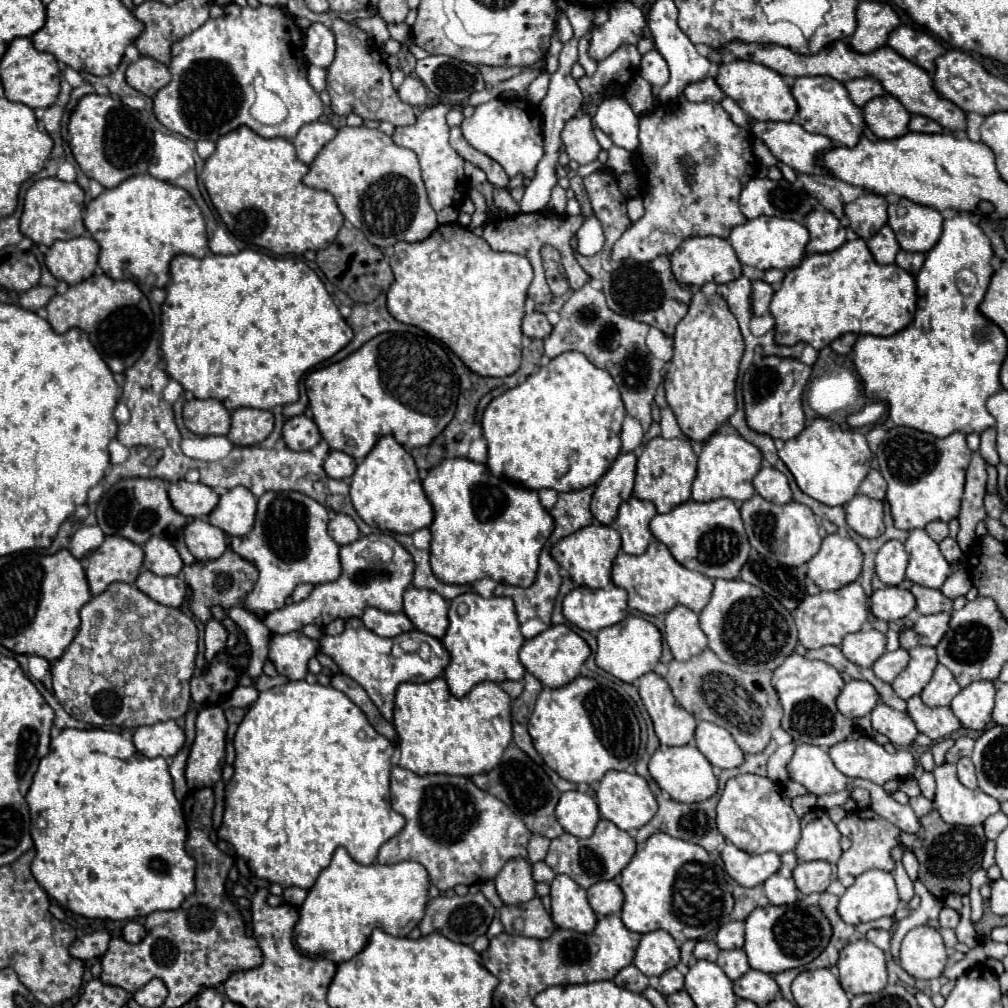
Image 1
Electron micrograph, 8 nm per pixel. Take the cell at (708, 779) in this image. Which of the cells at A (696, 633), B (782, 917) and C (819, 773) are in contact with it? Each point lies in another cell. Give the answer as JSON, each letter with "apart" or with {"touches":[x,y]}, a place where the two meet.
{"A":"apart","B":"apart","C":"apart"}

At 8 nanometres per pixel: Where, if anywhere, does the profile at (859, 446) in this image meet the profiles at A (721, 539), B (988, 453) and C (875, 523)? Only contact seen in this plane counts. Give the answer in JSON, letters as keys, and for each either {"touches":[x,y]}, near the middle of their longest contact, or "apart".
{"A":"apart","B":"apart","C":{"touches":[851,499]}}

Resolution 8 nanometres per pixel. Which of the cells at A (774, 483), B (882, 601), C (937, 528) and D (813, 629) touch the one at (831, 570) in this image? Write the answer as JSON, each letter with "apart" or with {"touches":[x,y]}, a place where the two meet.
{"A":"apart","B":"apart","C":"apart","D":{"touches":[839,588]}}

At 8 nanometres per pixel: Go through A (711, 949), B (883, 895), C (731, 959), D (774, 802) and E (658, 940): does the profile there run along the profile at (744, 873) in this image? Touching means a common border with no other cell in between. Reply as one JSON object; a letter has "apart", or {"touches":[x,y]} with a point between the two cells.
{"A":"apart","B":"apart","C":"apart","D":{"touches":[768,851]},"E":"apart"}

